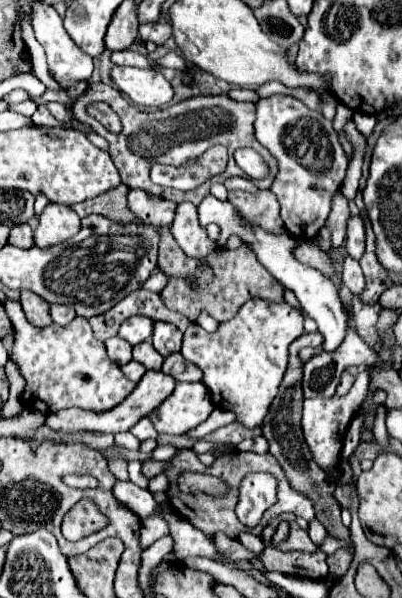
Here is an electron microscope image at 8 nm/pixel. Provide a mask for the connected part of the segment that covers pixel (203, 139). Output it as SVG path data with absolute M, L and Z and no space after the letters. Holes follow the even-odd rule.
M89 82L89 88L87 92L73 104L73 116L75 120L79 120L81 124L87 124L91 126L93 132L97 132L99 136L103 136L107 142L109 142L109 154L121 174L121 182L127 184L129 188L139 188L139 190L145 190L153 196L159 196L159 198L165 198L165 200L171 200L175 204L179 202L193 202L195 206L201 204L201 200L209 194L209 186L213 182L223 182L225 178L229 176L243 176L241 168L235 166L233 170L233 152L237 148L253 148L257 150L263 160L267 162L269 166L269 174L261 180L253 180L253 184L259 188L259 190L265 190L271 186L275 174L277 174L277 160L269 154L269 150L265 150L253 136L253 122L255 122L255 104L253 102L237 102L237 100L231 100L229 96L221 94L221 96L195 96L195 98L189 98L189 100L183 100L175 106L169 106L169 108L163 108L163 110L155 110L155 112L139 112L137 106L133 106L119 90L115 90L113 86L107 86L103 82ZM95 100L105 100L113 112L117 112L117 116L121 118L123 122L123 132L121 134L111 134L107 132L95 118L91 118L85 108L89 102L95 102ZM215 144L223 144L227 146L229 150L229 166L225 168L223 174L219 176L213 176L211 180L203 182L201 186L197 186L195 190L191 192L179 192L179 190L173 190L173 188L163 188L163 186L155 186L151 180L149 180L149 170L151 166L157 162L157 164L173 164L173 166L181 166L187 162L189 156L201 156L209 146L215 146Z

